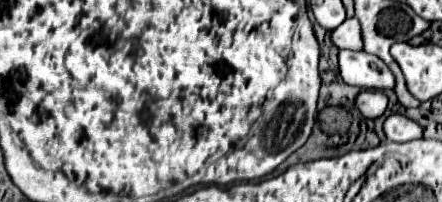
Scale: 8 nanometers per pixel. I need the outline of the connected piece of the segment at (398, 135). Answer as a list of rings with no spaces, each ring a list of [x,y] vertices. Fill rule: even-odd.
[[[394,113],[394,115],[386,117],[384,133],[386,133],[386,139],[390,139],[390,141],[406,143],[406,141],[420,139],[422,137],[422,127],[416,121],[408,119],[400,113]]]

